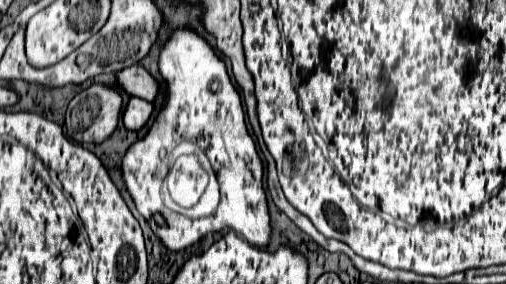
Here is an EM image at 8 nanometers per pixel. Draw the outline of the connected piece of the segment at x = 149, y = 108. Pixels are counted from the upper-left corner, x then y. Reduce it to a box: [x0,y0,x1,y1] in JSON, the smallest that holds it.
[123,98,153,132]

